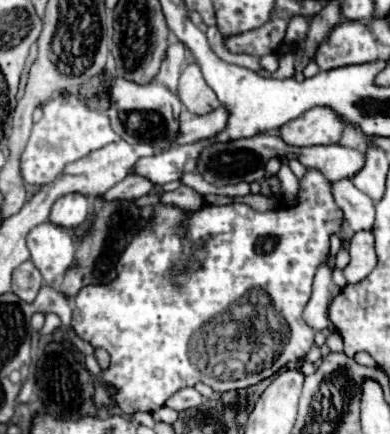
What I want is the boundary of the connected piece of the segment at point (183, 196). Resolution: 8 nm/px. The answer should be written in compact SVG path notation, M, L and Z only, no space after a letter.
M179 186L173 192L163 192L161 202L175 204L179 208L187 208L187 212L195 212L195 208L203 206L203 198L189 186Z

